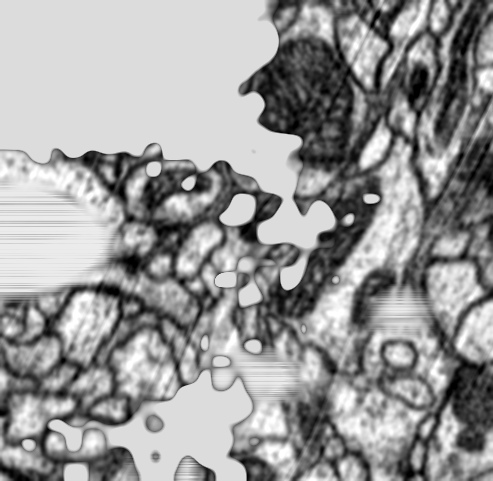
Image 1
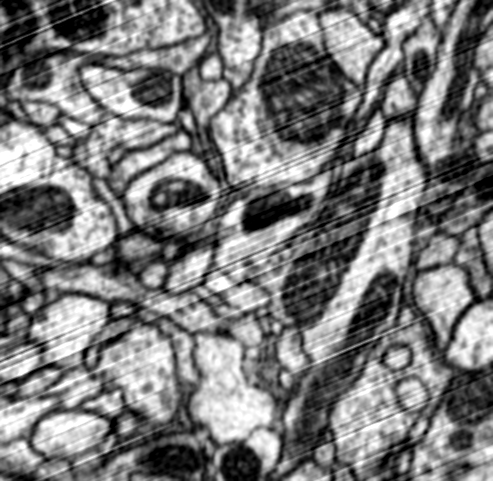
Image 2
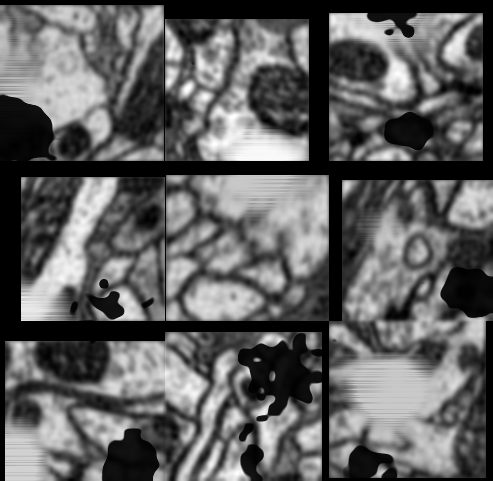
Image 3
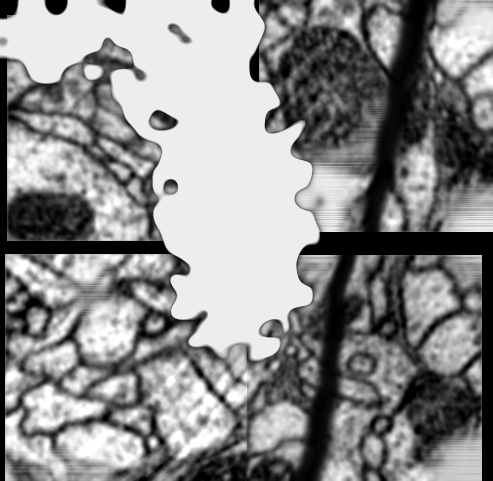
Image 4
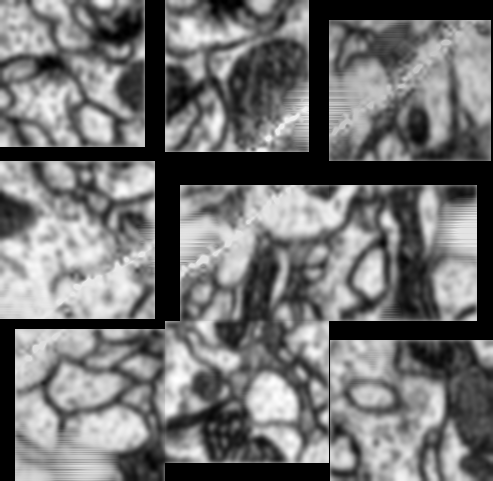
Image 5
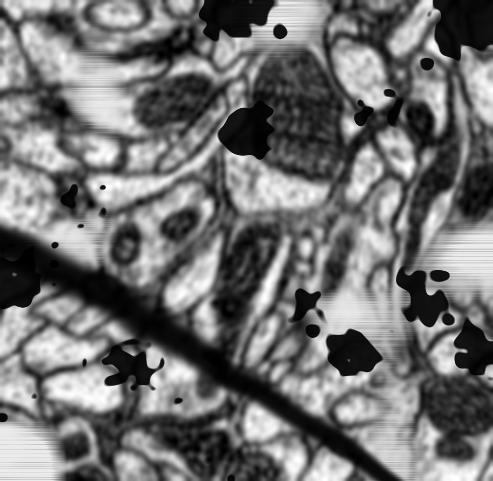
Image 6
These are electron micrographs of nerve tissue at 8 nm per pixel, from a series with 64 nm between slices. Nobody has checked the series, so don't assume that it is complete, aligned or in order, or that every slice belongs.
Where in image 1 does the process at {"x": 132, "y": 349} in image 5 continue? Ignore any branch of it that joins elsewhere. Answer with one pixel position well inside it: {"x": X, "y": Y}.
{"x": 62, "y": 375}

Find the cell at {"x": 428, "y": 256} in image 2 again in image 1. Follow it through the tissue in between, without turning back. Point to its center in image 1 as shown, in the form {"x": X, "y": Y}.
{"x": 452, "y": 244}

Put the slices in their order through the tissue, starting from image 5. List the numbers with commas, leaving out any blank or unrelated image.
5, 6, 4, 1, 2, 3

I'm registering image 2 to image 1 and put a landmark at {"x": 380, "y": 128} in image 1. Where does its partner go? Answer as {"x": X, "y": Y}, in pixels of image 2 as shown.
{"x": 375, "y": 124}

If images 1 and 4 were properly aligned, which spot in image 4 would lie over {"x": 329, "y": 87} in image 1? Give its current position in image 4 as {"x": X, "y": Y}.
{"x": 355, "y": 78}

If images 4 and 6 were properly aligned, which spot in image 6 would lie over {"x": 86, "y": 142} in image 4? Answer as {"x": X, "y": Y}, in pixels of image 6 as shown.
{"x": 48, "y": 166}

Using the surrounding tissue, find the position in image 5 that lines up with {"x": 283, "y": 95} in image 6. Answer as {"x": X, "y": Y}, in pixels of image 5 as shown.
{"x": 270, "y": 93}

